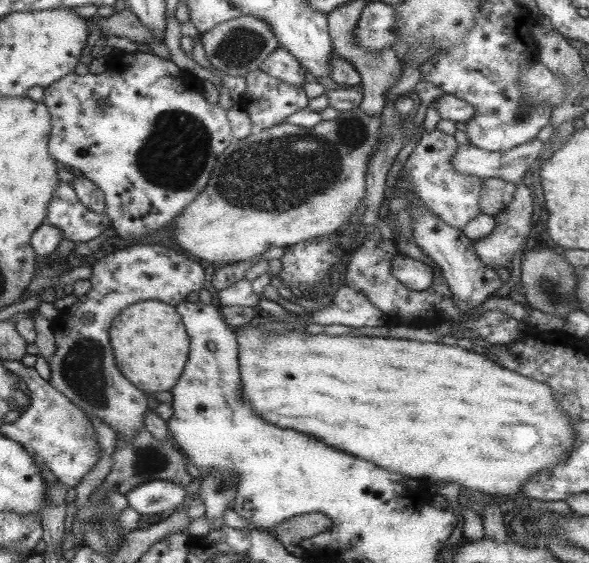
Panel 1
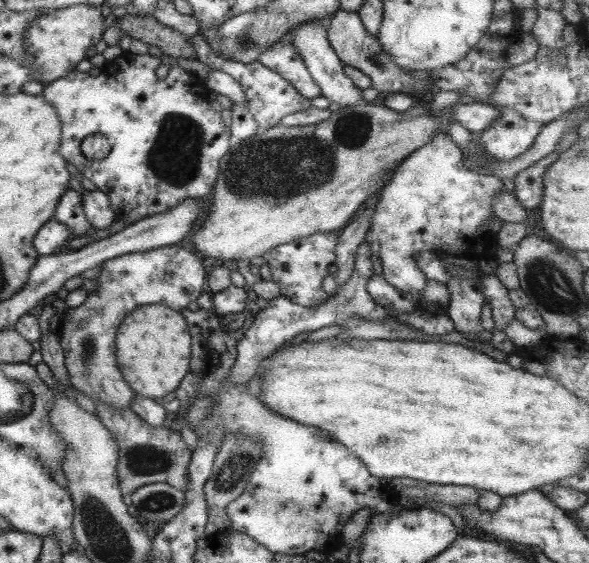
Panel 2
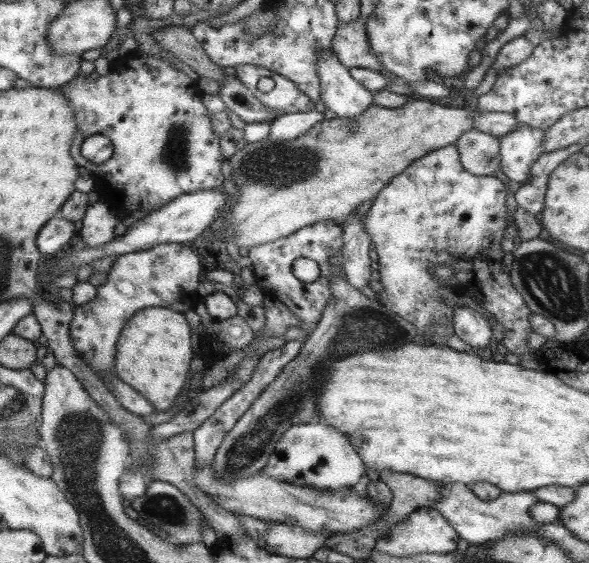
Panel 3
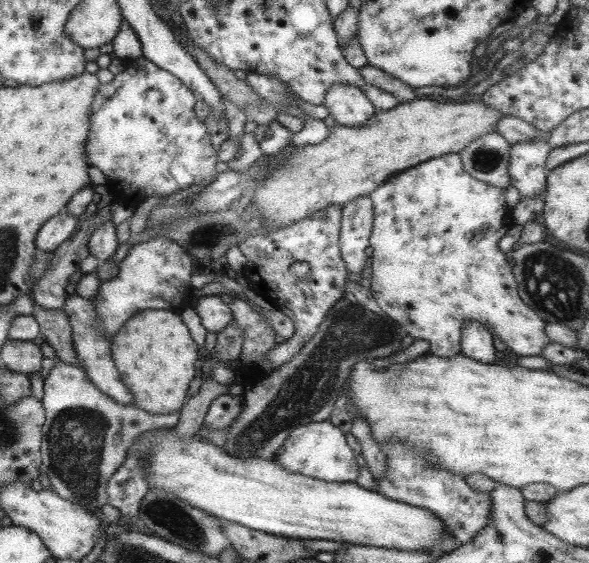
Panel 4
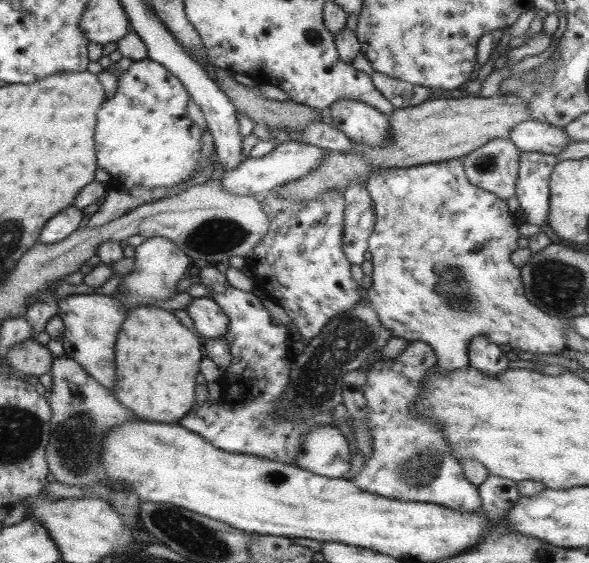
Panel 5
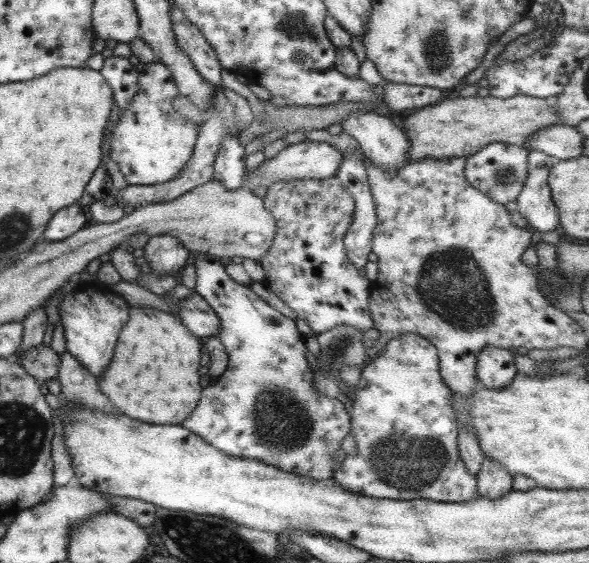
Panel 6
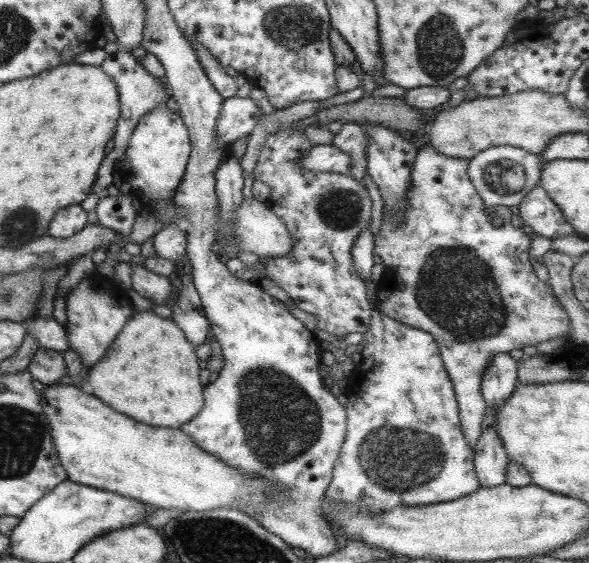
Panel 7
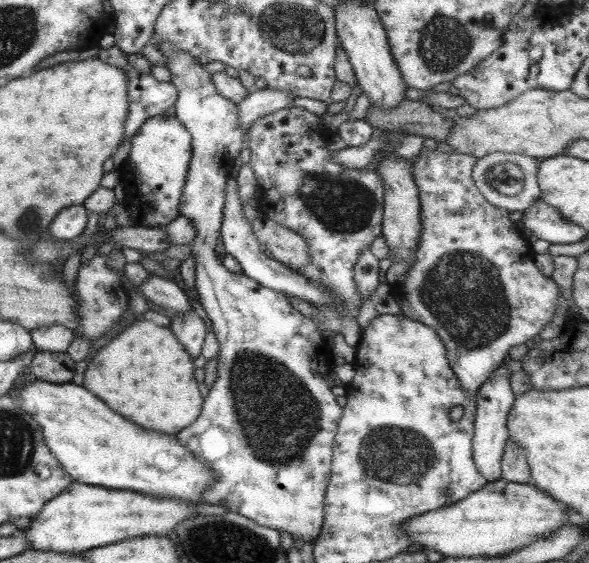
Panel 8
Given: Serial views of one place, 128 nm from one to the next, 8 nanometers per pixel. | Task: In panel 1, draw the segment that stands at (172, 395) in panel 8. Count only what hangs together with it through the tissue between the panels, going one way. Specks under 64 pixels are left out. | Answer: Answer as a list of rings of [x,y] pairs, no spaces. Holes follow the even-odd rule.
[[[155,300],[137,301],[123,308],[110,324],[109,344],[119,372],[143,393],[169,391],[183,370],[189,348],[189,338],[175,310]]]

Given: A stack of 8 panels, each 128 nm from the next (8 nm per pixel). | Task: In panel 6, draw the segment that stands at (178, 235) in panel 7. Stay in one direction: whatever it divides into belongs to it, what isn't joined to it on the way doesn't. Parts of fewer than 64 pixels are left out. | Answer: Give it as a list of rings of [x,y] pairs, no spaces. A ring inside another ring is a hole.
[[[167,235],[149,237],[142,249],[142,257],[155,276],[173,277],[184,268],[190,253],[175,237]]]

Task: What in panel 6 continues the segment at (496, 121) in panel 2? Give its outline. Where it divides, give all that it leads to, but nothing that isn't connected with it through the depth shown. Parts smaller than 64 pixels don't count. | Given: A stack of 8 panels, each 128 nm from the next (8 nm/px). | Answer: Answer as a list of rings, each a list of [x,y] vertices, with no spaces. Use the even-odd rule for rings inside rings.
[[[534,149],[527,156],[525,182],[515,204],[534,232],[549,232],[558,226],[557,211],[546,181],[550,168],[557,163],[557,159]]]

